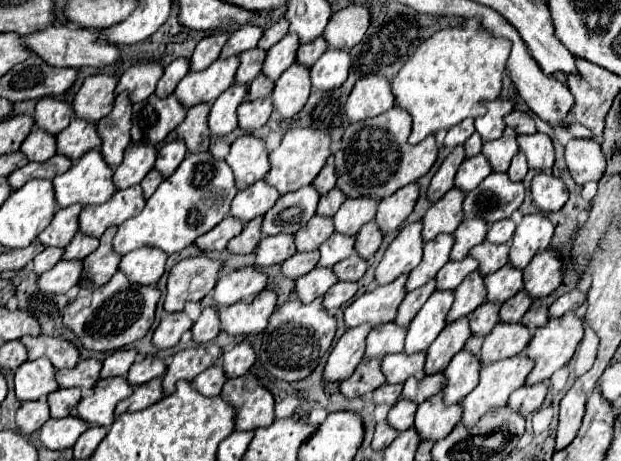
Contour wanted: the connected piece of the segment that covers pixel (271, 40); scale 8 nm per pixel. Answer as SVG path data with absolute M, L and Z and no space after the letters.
M280 17L272 27L268 27L268 29L264 31L258 47L262 47L262 49L268 51L268 49L270 49L274 43L278 43L286 33L288 33L288 21L286 21L284 17Z

